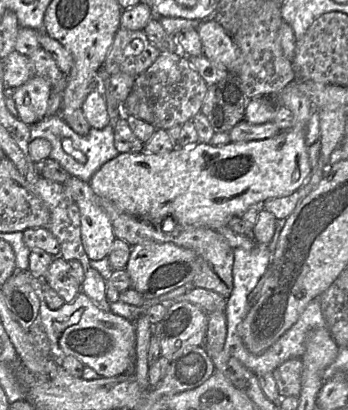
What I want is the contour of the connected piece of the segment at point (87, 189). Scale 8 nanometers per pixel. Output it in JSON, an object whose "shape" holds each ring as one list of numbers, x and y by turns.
{"shape":[[71,176,63,184,80,209,81,238,87,256,90,260,102,260,116,239,108,214,87,182]]}

